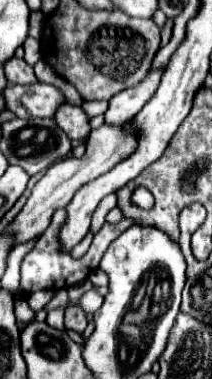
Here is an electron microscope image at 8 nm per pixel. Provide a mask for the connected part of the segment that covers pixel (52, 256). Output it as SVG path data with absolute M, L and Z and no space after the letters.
M57 210L57 212L53 214L51 224L49 224L49 228L45 230L45 234L35 242L33 250L23 258L23 264L21 264L21 290L23 290L23 296L29 296L29 294L33 294L33 292L37 292L37 290L67 289L64 287L81 284L89 277L89 274L99 266L101 256L105 254L105 250L109 248L109 244L111 244L117 236L121 236L121 232L123 232L125 228L133 226L131 220L121 220L121 222L117 222L117 224L107 224L107 222L105 222L103 228L95 234L89 252L87 252L83 258L73 260L71 254L65 254L65 252L59 252L59 250L57 250L57 246L59 246L59 244L57 244L57 234L59 234L59 228L61 228L63 220L65 220L65 210Z

